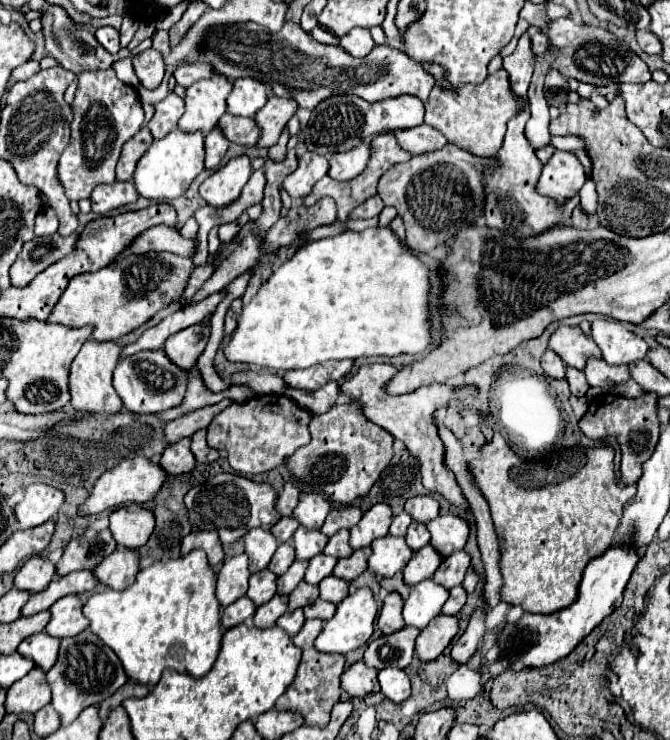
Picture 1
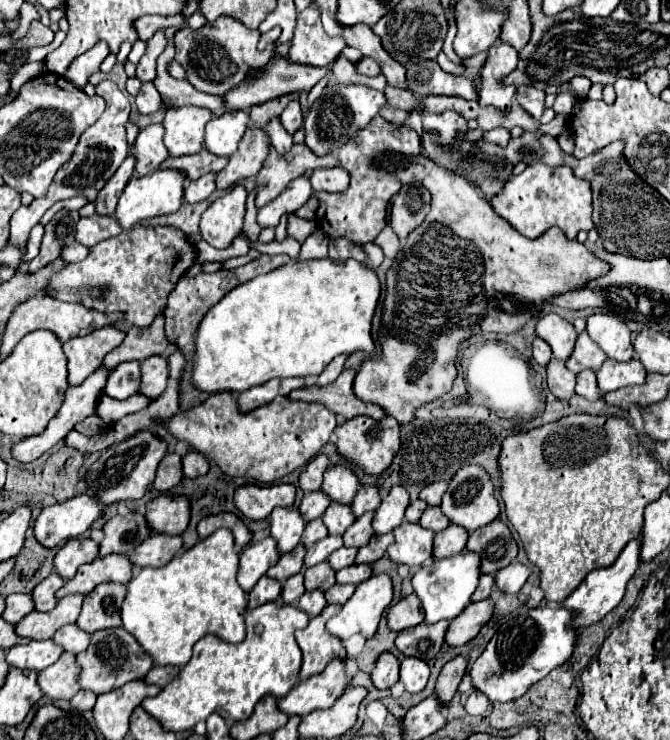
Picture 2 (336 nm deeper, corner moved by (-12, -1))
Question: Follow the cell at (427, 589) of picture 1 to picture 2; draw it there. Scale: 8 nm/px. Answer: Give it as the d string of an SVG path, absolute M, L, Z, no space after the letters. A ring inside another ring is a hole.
M462 551L446 559L428 559L428 563L424 563L412 577L412 587L422 601L426 623L456 619L464 611L464 607L470 603L470 597L478 587L478 577L480 577L480 555L472 551ZM442 589L446 593L446 605L442 605Z

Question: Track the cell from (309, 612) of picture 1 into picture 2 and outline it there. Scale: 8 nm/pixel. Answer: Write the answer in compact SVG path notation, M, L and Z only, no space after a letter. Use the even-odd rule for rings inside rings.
M334 585L332 589L328 589L326 591L326 601L328 603L340 603L340 605L344 605L348 599L350 599L350 595L354 593L354 585Z

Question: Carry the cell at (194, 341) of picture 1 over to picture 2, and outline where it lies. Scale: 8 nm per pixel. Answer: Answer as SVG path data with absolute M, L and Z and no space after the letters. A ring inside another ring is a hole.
M154 355L152 359L144 359L140 363L140 389L138 393L154 401L166 387L168 379L168 363L166 357Z

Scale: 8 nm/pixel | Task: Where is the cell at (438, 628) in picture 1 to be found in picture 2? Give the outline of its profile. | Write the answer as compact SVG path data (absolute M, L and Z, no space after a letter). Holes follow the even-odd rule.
M484 599L478 603L470 603L464 613L460 613L448 627L448 635L446 635L446 643L448 645L464 645L468 641L472 641L480 629L490 621L494 611L494 601L492 599Z

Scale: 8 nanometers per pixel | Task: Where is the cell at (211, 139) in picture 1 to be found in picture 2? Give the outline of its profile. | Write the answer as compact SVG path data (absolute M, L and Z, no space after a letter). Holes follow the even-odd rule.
M204 175L196 181L186 181L184 183L184 203L204 201L214 191L214 179L216 175Z

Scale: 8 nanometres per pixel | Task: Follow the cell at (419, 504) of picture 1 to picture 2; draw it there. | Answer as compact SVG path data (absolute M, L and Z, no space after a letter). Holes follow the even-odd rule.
M436 481L436 483L430 483L426 485L422 491L420 491L420 499L426 501L428 505L440 505L444 493L446 493L446 487L448 483L446 481Z

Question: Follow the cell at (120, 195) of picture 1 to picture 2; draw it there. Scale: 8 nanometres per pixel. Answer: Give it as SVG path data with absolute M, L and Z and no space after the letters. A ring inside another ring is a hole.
M92 215L92 217L82 217L76 225L76 241L84 247L94 247L96 243L110 239L120 233L120 227L116 227L116 221L112 217L104 215Z

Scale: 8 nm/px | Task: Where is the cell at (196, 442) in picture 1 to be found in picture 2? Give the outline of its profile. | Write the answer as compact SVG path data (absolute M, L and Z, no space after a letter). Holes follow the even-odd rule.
M190 451L186 453L186 457L182 459L182 473L184 477L202 477L208 473L208 459L198 453L198 451Z

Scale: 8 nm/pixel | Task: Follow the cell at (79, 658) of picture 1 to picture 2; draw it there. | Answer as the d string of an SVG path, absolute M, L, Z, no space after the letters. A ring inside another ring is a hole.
M124 627L102 629L102 631L92 633L92 641L90 641L88 649L82 651L80 655L76 655L76 659L78 659L78 665L82 667L82 673L80 673L82 689L94 691L96 695L118 689L122 685L126 685L128 681L144 679L144 675L154 665L152 657L142 649L142 645Z

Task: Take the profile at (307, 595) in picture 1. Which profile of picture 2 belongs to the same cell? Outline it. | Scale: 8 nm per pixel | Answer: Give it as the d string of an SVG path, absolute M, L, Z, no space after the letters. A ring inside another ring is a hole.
M322 561L314 567L308 567L302 571L304 573L304 585L306 585L306 591L328 591L334 583L336 583L336 571L330 567L328 561Z

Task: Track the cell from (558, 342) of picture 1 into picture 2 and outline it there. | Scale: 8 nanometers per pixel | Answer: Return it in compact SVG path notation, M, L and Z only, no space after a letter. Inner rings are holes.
M548 313L548 315L540 317L540 321L536 323L536 335L542 337L550 345L552 355L556 359L564 361L572 353L578 333L566 319L558 317L556 313Z

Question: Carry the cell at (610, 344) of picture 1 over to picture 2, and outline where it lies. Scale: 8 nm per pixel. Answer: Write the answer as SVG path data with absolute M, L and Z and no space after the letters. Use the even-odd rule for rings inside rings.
M596 313L586 319L586 331L594 343L614 361L630 361L632 351L632 333L624 321L610 313Z

